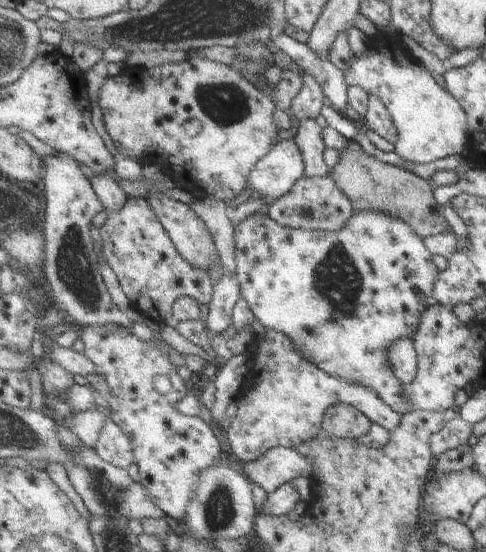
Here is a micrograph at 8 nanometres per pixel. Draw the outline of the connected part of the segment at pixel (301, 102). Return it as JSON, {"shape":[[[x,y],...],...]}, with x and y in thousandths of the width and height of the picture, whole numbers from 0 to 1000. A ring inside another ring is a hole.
{"shape":[[[632,132],[623,134],[623,161],[619,168],[603,179],[601,194],[595,199],[607,228],[613,223],[628,219],[628,216],[652,216],[656,208],[663,208],[660,197],[665,197],[673,176],[665,165],[665,158],[648,147],[648,139]]]}

